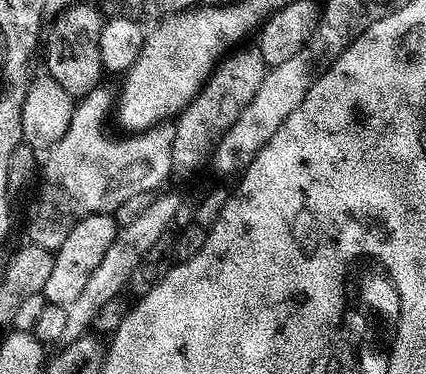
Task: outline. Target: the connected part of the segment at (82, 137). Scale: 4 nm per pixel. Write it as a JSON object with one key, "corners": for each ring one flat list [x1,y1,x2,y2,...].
{"corners":[[105,88,94,89,75,104,72,123,60,139,60,143,53,145,45,154,44,164,40,169,40,186,42,194,38,197,38,209,30,213,30,237,39,249,56,251,60,243,64,243,66,230,78,222,80,214,109,213,117,214,118,208,128,199,141,193,154,193,161,190,166,176,172,173,172,139,174,138,173,124,163,123,153,129,147,129,135,135,128,135,124,141,110,141,106,134,106,112,111,112,112,97,105,93]]}

